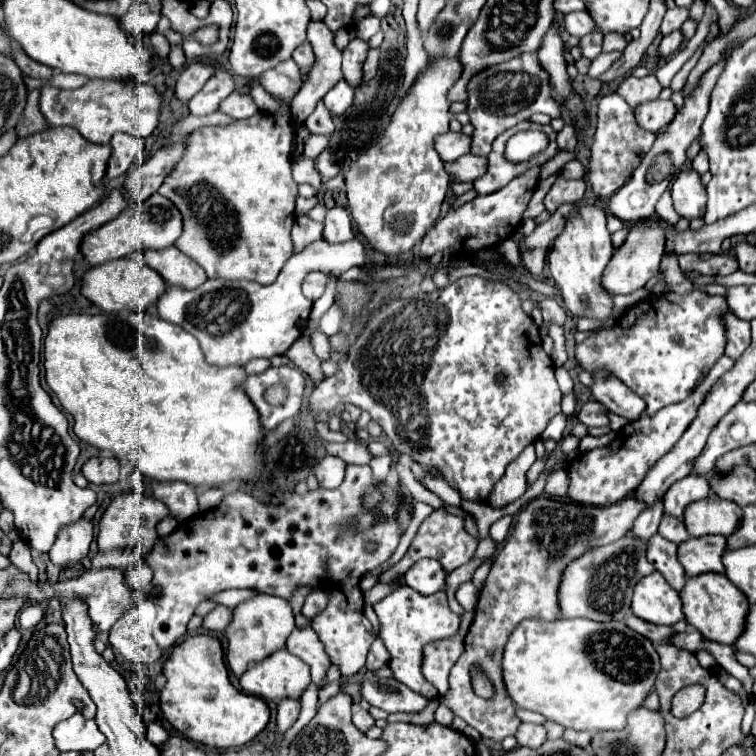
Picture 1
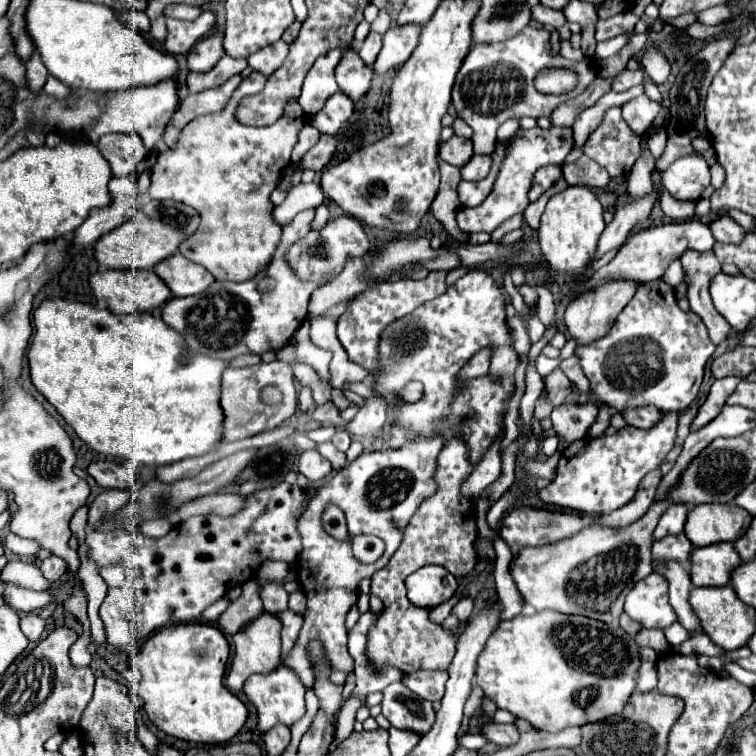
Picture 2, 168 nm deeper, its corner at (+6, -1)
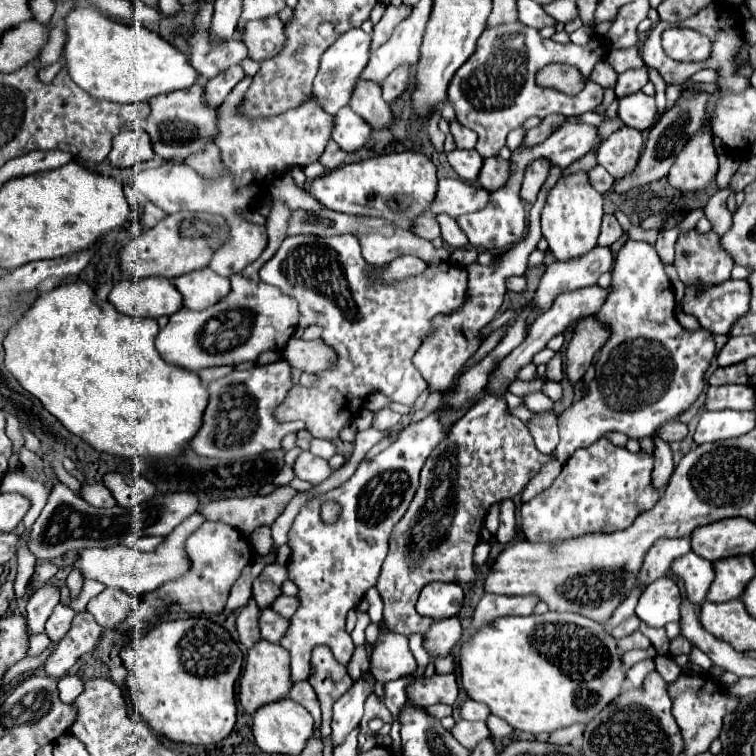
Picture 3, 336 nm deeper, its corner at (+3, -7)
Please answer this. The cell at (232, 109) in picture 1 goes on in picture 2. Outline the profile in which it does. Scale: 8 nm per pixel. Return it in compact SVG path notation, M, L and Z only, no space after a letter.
M236 75L236 77L230 77L230 79L226 81L226 85L220 85L220 89L210 89L210 91L204 91L204 93L192 93L192 95L188 95L188 97L182 101L180 109L174 113L172 123L168 125L168 131L164 133L164 143L166 143L166 147L168 147L168 149L174 149L174 147L176 147L182 129L184 129L192 119L196 119L196 117L200 117L200 115L208 115L208 113L220 111L220 109L226 105L230 93L240 85L240 81L242 81L242 77Z

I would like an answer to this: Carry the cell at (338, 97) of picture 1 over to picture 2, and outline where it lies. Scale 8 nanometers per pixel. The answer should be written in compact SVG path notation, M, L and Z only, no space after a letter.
M342 91L334 93L326 105L322 107L322 111L318 111L316 115L310 117L310 123L320 131L320 133L328 133L328 135L336 135L340 131L340 127L350 119L350 115L354 113L354 103L350 97L346 97Z

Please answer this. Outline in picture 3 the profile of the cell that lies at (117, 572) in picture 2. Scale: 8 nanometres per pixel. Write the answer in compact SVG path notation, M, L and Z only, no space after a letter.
M191 515L191 519L185 519L179 527L175 527L175 531L171 531L167 539L151 553L143 553L127 545L115 545L111 549L83 549L79 559L75 561L75 567L81 569L81 573L87 579L95 579L107 587L121 589L129 595L141 597L151 589L157 589L161 583L167 583L183 575L183 571L187 571L187 555L183 555L183 543L187 535L191 535L191 531L195 531L201 523L203 523L201 515Z

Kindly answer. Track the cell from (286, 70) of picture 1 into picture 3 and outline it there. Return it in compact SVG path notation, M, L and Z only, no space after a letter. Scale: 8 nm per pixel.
M279 17L275 19L261 19L255 23L247 23L247 35L243 35L243 43L249 49L249 59L263 63L285 47L285 29Z

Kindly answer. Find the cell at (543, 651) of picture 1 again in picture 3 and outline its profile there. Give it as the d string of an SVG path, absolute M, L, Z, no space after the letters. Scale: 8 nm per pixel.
M547 611L545 615L527 615L527 617L507 617L507 619L499 619L499 623L491 625L491 627L483 627L483 631L477 631L465 645L461 651L461 683L463 689L467 691L467 695L473 701L485 703L493 715L505 719L511 727L515 727L517 731L523 733L553 733L557 729L563 727L571 727L575 723L589 723L601 709L605 709L611 701L615 701L621 695L621 689L625 685L625 667L623 667L623 659L621 653L617 649L617 641L615 637L603 629L601 623L595 623L583 615L577 613L551 613Z

